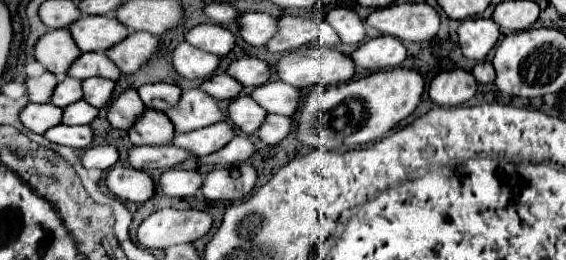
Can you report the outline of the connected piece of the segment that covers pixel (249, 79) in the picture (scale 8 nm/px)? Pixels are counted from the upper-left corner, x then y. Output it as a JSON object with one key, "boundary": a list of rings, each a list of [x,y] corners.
{"boundary":[[[240,58],[230,64],[226,70],[234,80],[238,80],[246,88],[256,88],[268,82],[270,66],[258,58]]]}

